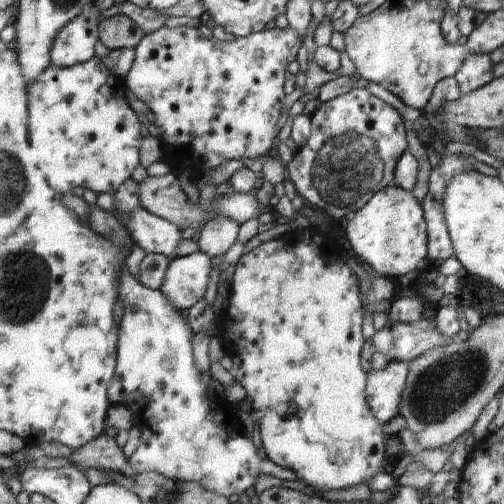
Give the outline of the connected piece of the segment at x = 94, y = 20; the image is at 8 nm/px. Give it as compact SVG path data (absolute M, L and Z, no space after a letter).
M90 6L61 30L53 45L54 65L71 67L96 56L94 44L100 38L99 15L97 8Z

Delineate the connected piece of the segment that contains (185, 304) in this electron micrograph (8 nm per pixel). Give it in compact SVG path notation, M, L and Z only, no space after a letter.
M202 251L174 257L159 289L175 309L188 310L205 296L211 268L217 264Z

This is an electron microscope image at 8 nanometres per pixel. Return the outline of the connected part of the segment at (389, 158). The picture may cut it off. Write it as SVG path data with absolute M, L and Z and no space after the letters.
M368 88L353 89L350 93L341 94L340 97L333 98L332 101L326 101L324 104L316 104L316 109L310 112L311 120L311 135L307 143L301 148L296 150L294 159L290 161L286 166L286 176L291 180L296 192L300 198L304 198L308 204L324 210L328 216L334 216L334 218L348 218L350 220L357 210L360 210L362 206L370 200L370 197L377 193L379 190L390 187L394 184L394 169L398 159L408 150L406 142L406 129L402 118L396 109L391 105L382 101L380 98L375 97Z

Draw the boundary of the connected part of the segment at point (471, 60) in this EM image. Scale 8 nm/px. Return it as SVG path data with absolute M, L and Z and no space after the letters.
M489 54L468 55L454 76L458 81L461 94L468 94L488 84L494 78L493 66Z

